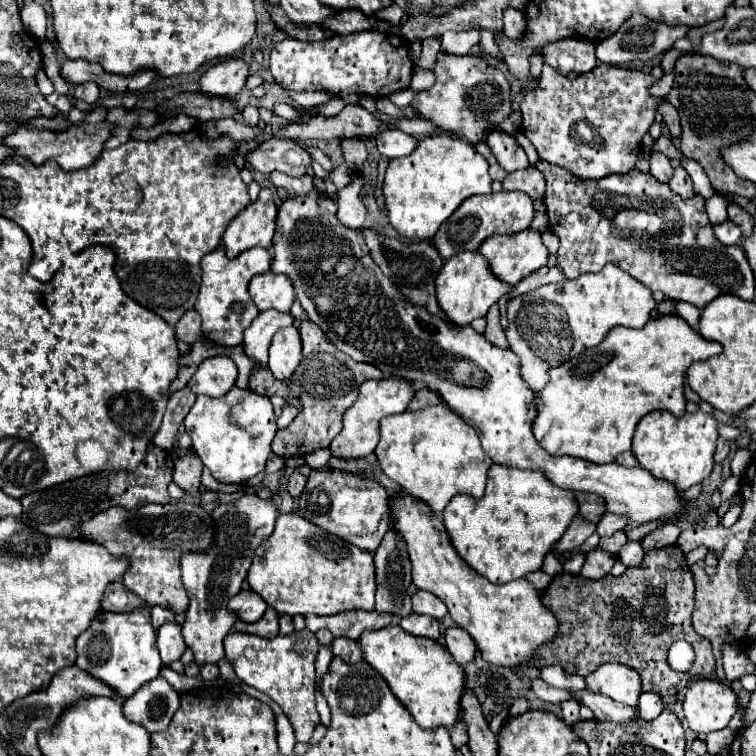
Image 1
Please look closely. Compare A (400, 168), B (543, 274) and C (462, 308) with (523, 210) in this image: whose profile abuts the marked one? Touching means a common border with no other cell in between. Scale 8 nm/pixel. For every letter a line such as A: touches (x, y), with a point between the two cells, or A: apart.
A: touches (457, 208)
B: apart
C: touches (458, 252)

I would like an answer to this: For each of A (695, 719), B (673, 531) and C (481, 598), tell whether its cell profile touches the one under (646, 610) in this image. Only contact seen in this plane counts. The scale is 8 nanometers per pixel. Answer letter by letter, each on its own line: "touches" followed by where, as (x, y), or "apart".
A: touches (698, 678)
B: touches (660, 547)
C: touches (558, 626)

